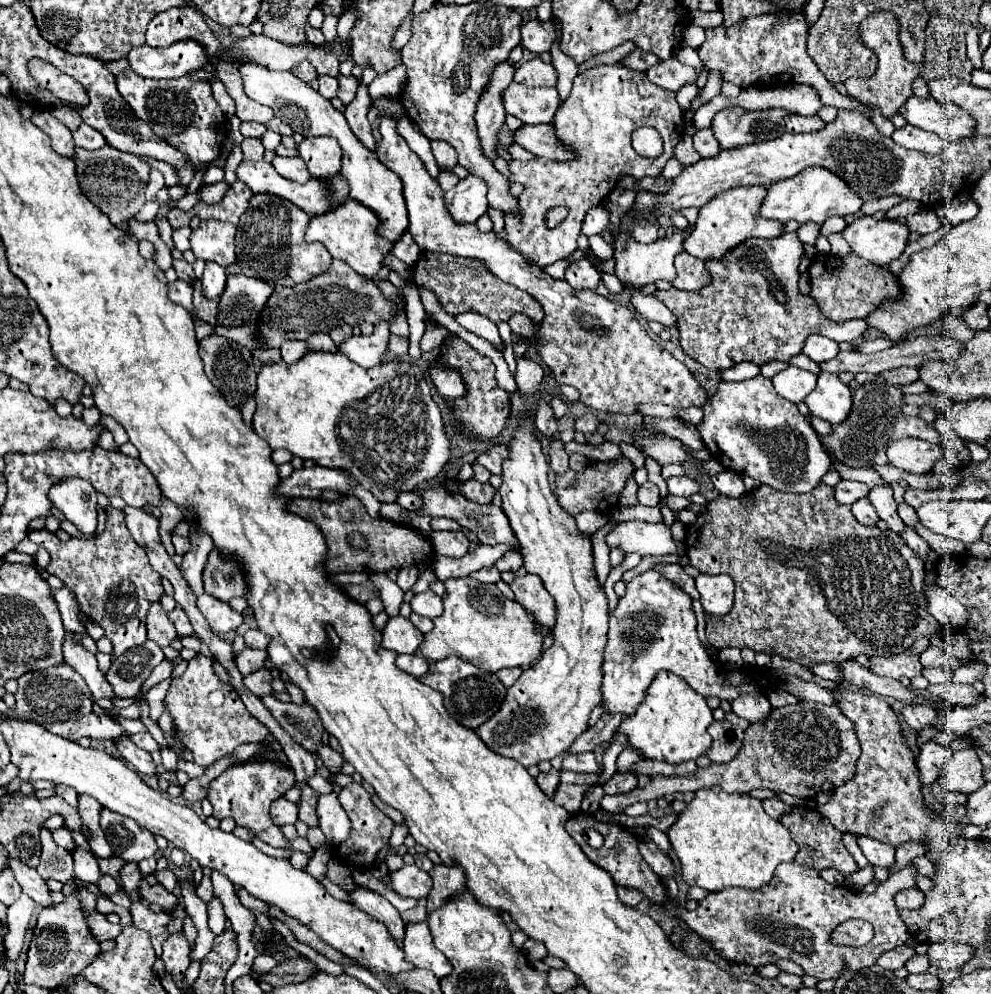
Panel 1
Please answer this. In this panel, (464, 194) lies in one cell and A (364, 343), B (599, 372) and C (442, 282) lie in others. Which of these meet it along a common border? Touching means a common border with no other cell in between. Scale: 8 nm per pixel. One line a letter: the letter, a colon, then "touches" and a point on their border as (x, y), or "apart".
A: apart
B: touches (451, 215)
C: apart

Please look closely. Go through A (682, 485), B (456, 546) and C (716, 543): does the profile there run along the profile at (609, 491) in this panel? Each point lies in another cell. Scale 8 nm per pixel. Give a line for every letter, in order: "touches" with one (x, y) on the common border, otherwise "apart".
A: apart
B: apart
C: apart

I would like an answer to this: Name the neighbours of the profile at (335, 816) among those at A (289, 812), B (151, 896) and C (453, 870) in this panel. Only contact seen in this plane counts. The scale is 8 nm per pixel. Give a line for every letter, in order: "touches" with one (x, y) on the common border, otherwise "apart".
A: apart
B: apart
C: apart

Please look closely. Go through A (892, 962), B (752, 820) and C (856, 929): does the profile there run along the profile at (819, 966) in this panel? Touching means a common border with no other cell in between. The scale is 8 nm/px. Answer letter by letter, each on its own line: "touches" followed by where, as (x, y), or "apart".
A: touches (889, 949)
B: touches (750, 887)
C: touches (848, 945)

